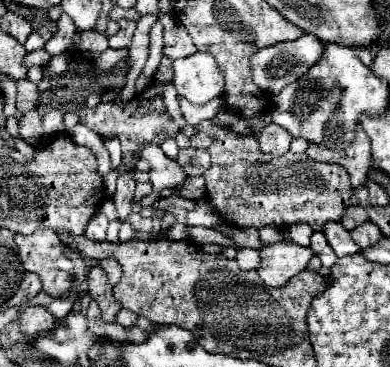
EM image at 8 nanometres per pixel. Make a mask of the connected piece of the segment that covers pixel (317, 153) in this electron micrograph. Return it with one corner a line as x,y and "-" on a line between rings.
356,125
354,131
354,141
344,147
344,149
330,149
330,147
320,147
316,143
310,143
306,155
314,161
326,161
326,163
340,163
346,167
352,187
360,187
366,183
366,173
372,165
370,157
370,139
364,133
360,125

